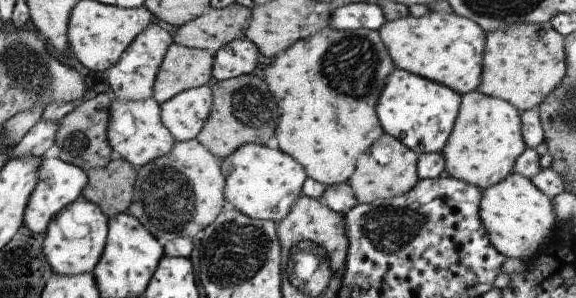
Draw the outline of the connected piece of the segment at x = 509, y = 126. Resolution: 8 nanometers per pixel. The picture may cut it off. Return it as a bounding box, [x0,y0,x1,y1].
[440,92,526,191]

